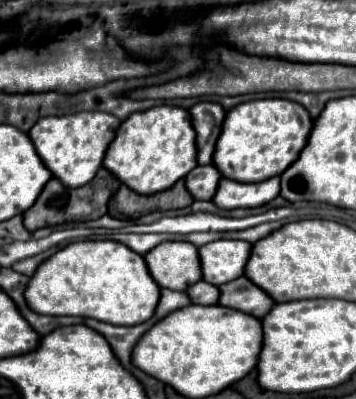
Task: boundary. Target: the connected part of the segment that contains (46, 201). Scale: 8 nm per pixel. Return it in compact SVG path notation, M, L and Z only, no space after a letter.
M101 168L97 178L93 178L87 186L81 188L67 188L63 186L57 178L51 178L43 192L39 194L37 202L23 214L23 222L27 230L37 230L43 226L55 226L55 224L65 224L65 222L85 222L85 220L95 220L107 214L107 202L109 198L119 190L121 182L115 178L107 168Z

